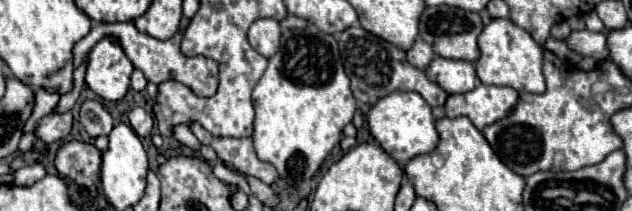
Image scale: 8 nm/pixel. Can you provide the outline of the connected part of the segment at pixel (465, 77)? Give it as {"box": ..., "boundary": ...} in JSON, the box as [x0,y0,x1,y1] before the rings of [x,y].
{"box":[427,57,477,95],"boundary":[[[435,57],[427,69],[427,77],[441,85],[449,95],[467,93],[477,85],[477,73],[469,61],[453,61]]]}

